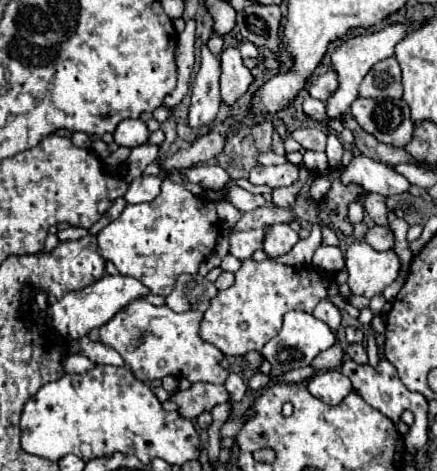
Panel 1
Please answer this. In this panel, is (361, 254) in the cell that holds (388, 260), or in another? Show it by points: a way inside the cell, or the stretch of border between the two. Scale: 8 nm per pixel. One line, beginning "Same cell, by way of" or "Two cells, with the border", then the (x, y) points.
Same cell, by way of (375, 257)

